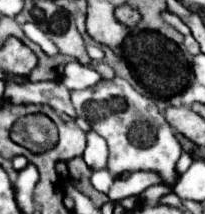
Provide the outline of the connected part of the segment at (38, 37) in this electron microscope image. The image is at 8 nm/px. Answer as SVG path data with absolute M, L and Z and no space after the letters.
M25 23L25 25L23 25L23 31L25 31L25 35L27 35L33 43L37 43L47 55L57 55L57 53L59 53L59 49L47 39L47 35L45 35L35 23Z

